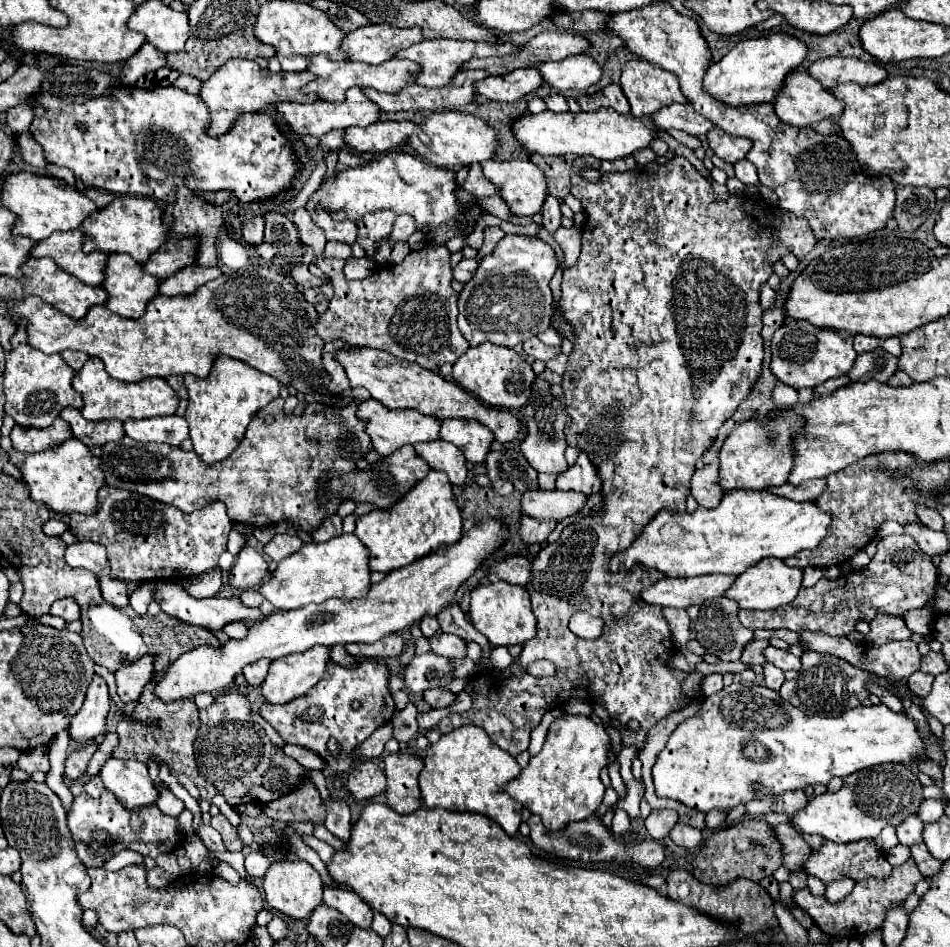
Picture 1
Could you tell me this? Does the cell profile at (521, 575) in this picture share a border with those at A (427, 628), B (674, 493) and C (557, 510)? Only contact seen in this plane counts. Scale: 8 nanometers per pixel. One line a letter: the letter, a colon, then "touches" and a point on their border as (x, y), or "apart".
A: apart
B: touches (530, 574)
C: apart

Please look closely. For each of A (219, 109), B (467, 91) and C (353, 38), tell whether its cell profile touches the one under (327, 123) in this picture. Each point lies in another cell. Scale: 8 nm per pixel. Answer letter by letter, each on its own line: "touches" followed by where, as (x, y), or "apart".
A: touches (297, 101)
B: touches (371, 100)
C: apart

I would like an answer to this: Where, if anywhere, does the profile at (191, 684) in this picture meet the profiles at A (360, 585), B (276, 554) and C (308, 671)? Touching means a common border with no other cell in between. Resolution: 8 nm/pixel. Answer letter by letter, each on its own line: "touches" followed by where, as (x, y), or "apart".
A: touches (327, 600)
B: apart
C: touches (301, 652)

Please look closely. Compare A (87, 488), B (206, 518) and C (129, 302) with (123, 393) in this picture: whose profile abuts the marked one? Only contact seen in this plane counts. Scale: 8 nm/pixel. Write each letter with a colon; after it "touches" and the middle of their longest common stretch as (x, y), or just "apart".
A: apart
B: apart
C: apart

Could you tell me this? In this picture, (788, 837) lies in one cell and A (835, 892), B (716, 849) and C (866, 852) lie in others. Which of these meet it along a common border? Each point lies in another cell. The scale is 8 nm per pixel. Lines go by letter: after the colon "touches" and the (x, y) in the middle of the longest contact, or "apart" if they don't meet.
A: apart
B: touches (780, 844)
C: touches (807, 859)

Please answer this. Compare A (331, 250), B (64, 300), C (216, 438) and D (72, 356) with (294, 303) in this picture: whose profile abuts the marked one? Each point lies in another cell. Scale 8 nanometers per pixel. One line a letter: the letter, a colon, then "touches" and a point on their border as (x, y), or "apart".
A: apart
B: touches (64, 311)
C: touches (236, 360)
D: touches (76, 350)

